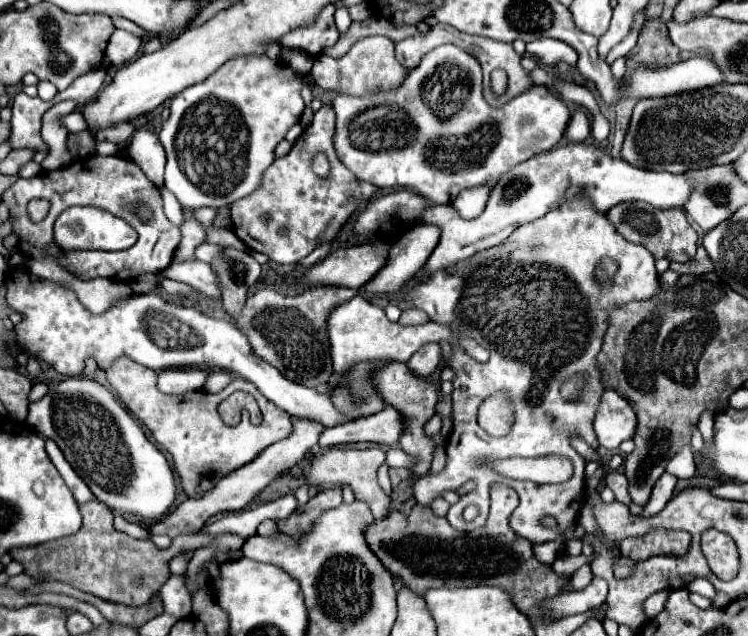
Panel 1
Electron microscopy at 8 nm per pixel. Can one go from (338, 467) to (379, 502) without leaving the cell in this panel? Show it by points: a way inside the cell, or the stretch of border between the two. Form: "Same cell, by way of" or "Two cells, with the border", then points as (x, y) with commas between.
Same cell, by way of (356, 481)

